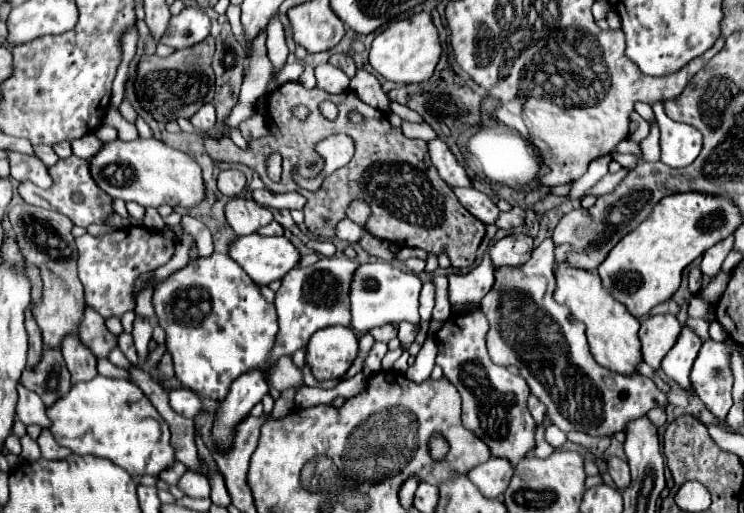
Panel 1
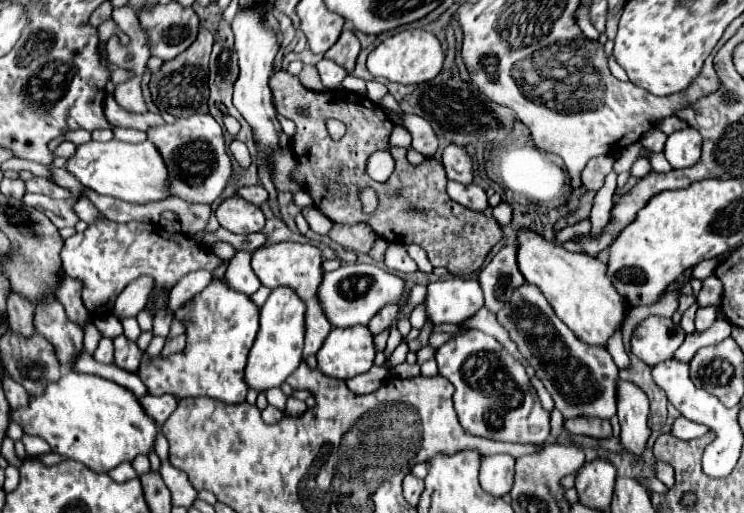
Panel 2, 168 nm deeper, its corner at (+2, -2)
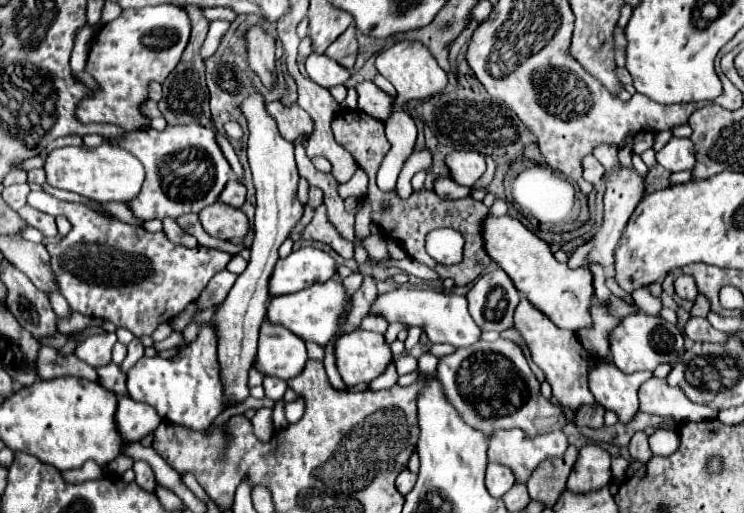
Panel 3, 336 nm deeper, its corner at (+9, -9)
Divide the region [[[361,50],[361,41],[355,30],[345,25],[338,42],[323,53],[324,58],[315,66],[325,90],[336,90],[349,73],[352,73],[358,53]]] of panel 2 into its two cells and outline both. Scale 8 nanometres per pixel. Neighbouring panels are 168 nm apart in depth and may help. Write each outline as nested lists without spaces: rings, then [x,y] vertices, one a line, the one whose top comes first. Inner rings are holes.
[[[345,25],[338,42],[334,43],[323,55],[325,59],[334,61],[346,72],[352,73],[360,50],[361,41],[357,38],[355,30],[350,25]]]
[[[325,58],[316,63],[315,70],[317,70],[325,90],[336,90],[336,87],[342,84],[347,75],[349,75],[340,65]]]

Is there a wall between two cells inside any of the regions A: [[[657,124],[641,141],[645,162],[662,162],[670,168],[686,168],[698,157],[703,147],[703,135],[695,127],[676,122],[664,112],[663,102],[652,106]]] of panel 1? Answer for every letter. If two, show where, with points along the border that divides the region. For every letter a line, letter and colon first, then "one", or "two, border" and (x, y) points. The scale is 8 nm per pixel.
A: two, border (654, 126), (659, 131), (659, 161)

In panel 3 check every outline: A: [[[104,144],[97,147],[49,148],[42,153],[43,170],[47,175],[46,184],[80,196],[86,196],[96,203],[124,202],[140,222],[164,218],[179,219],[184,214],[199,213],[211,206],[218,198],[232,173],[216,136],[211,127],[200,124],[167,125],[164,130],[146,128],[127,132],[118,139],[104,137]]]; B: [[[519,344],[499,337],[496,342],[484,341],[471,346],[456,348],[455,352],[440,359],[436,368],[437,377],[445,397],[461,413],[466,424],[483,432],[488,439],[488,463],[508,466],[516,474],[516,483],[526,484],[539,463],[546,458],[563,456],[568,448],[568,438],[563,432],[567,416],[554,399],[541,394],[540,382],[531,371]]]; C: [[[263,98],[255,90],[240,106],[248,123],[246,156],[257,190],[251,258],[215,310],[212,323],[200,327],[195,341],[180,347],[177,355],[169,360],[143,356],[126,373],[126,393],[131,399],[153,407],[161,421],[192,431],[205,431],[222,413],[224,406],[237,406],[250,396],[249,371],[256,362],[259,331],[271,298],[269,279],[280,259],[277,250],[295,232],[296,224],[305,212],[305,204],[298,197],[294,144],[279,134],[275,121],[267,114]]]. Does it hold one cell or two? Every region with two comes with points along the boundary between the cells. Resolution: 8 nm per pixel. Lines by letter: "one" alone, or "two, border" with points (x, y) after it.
A: two, border (105, 143), (129, 152), (143, 167), (143, 180), (140, 190), (126, 203)
B: two, border (562, 431), (556, 429), (527, 434), (519, 426), (510, 426), (495, 429), (488, 439)
C: two, border (211, 324), (216, 342), (217, 373), (221, 384), (223, 406)

